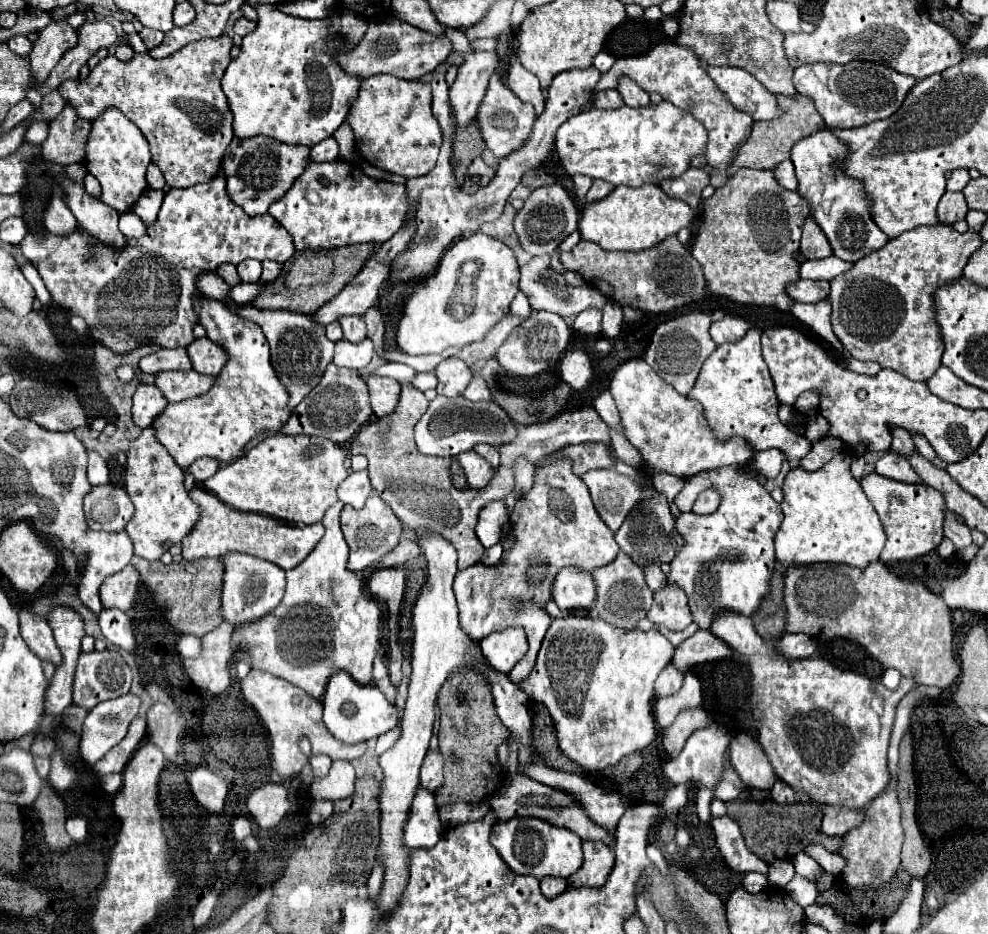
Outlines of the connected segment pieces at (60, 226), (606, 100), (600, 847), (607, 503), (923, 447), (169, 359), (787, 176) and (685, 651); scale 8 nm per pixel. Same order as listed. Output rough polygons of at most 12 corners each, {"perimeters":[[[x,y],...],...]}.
{"perimeters":[[[57,193],[43,211],[43,225],[55,235],[69,235],[77,219]],[[617,89],[595,95],[595,107],[617,109],[624,101]],[[583,841],[583,865],[569,885],[601,887],[615,855],[603,841]],[[613,469],[589,471],[597,513],[611,531],[637,503],[653,485]],[[913,435],[919,455],[931,463],[939,463],[937,453],[921,437]],[[185,349],[155,351],[139,361],[143,373],[189,371]],[[781,161],[773,173],[775,181],[787,189],[797,191],[797,177],[793,163]],[[709,631],[685,639],[671,659],[683,673],[691,665],[731,657]]]}

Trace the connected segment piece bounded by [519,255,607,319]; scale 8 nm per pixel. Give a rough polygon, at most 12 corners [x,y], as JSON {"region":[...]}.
{"region":[[549,255],[521,267],[519,289],[531,309],[573,317],[603,309],[595,287],[573,287]]}

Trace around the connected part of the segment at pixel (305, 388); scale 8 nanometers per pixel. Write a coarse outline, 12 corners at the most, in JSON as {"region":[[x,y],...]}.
{"region":[[201,275],[207,299],[257,323],[289,407],[321,381],[333,341],[311,315],[229,299],[219,275]]}

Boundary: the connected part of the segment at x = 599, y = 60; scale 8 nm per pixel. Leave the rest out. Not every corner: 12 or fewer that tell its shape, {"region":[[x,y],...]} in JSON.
{"region":[[599,53],[593,65],[607,73],[615,63],[609,53]]}

